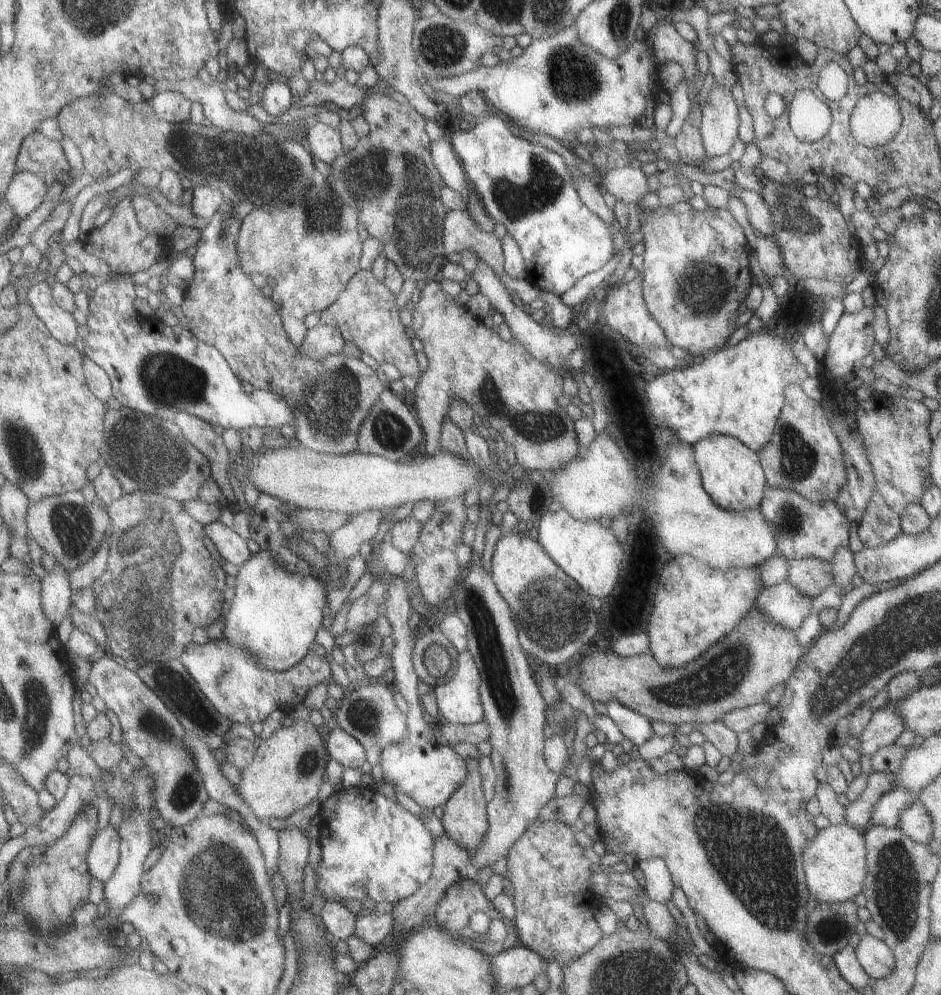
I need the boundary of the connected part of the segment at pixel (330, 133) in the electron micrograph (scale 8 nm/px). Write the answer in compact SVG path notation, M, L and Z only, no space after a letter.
M318 120L308 130L305 138L313 156L330 165L345 151L340 130Z

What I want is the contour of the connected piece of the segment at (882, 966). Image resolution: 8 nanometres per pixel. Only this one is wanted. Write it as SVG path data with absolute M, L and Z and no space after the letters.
M867 933L859 938L854 955L865 974L875 979L886 977L894 969L894 958L890 948Z

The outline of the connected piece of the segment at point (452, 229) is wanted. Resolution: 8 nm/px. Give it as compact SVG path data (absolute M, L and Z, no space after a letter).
M449 210L443 226L446 254L475 251L499 276L505 273L502 240L495 232L482 230L468 211Z

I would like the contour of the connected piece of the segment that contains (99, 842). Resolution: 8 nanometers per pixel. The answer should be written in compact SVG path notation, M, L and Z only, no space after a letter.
M105 826L95 833L94 843L87 855L94 878L107 882L118 870L122 840L119 829Z

